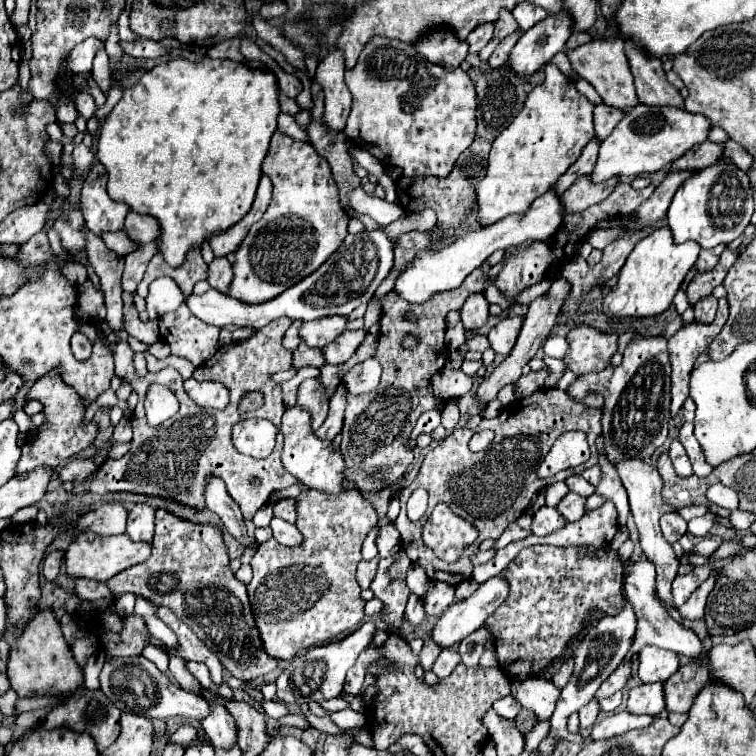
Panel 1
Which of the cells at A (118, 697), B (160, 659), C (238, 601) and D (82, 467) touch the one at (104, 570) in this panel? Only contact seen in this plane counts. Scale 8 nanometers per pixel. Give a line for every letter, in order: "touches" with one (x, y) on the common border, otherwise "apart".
A: apart
B: apart
C: touches (133, 565)
D: apart

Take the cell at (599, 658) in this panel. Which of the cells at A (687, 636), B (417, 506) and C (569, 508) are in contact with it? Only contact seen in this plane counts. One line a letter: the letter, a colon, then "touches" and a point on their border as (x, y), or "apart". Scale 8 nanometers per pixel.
A: touches (634, 632)
B: apart
C: apart

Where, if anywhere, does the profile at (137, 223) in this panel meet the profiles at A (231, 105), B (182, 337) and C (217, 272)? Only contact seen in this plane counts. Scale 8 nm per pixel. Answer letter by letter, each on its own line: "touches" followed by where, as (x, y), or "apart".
A: touches (151, 216)
B: apart
C: apart

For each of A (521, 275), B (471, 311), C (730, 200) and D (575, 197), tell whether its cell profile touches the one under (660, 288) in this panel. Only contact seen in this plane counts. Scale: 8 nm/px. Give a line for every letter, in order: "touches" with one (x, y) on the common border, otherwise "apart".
A: apart
B: apart
C: touches (683, 241)
D: apart

